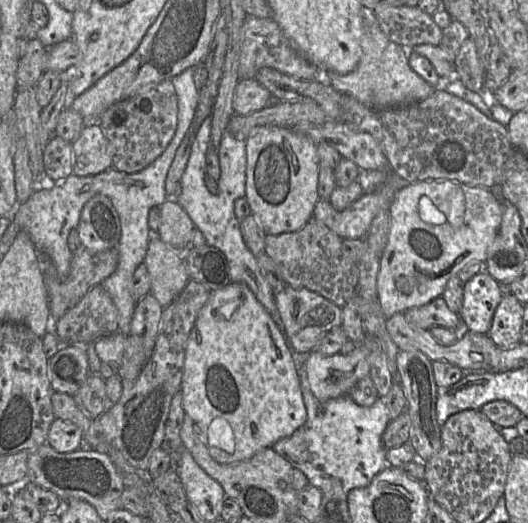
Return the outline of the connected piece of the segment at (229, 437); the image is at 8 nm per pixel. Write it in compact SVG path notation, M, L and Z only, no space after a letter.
M230 282L210 292L187 341L180 392L183 409L193 420L194 433L211 457L219 463L232 464L248 460L280 439L291 436L306 422L307 411L294 352L285 334L250 288L245 283Z

